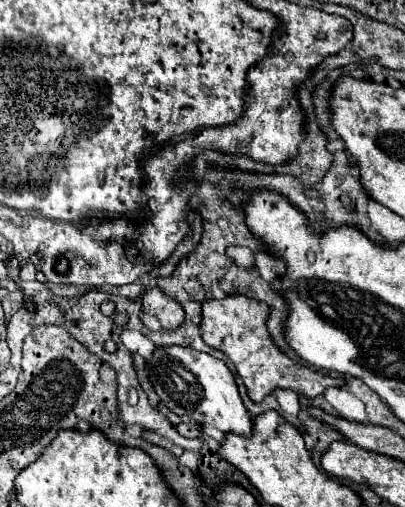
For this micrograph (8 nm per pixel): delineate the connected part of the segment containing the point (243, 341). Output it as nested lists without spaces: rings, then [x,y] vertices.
[[[244,295],[212,299],[202,305],[202,323],[200,323],[202,339],[210,347],[222,351],[234,363],[244,385],[248,387],[248,397],[252,401],[260,403],[274,389],[292,389],[306,397],[318,397],[328,387],[340,387],[344,383],[342,379],[324,375],[302,363],[296,363],[286,353],[282,353],[274,345],[268,333],[268,327],[266,327],[268,317],[270,317],[270,307],[266,303]]]

